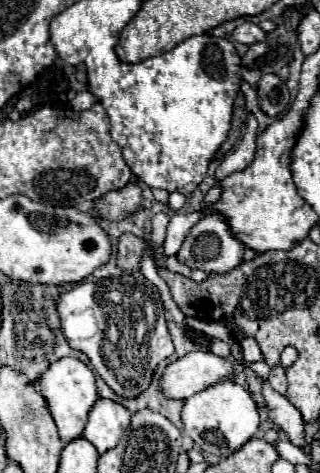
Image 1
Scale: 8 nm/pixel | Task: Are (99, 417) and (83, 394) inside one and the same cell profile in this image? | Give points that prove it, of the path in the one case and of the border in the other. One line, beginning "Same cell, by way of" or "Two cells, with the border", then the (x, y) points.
Two cells, with the border (82, 437), (88, 416), (99, 397)

